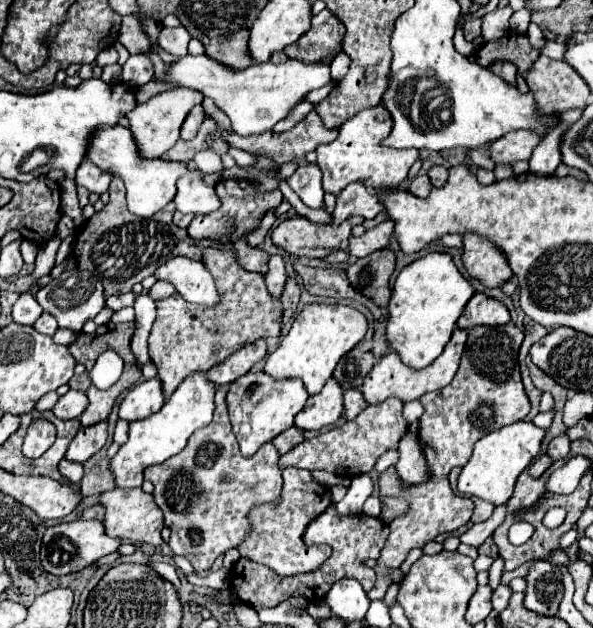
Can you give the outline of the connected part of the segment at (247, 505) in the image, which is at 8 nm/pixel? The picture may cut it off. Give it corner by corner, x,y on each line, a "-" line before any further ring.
220,386
216,390
216,410
212,422
206,428
194,432
194,436
190,436
186,448
178,456
172,456
164,464
150,466
144,472
144,478
154,484
154,500
164,514
164,524
170,528
172,554
184,556
196,572
208,570
220,554
238,546
244,536
248,536
248,512
252,506
258,506
262,502
274,502
282,492
282,470
278,468
280,456
272,442
263,444
251,457
245,458
240,454
228,418
226,388
228,386

